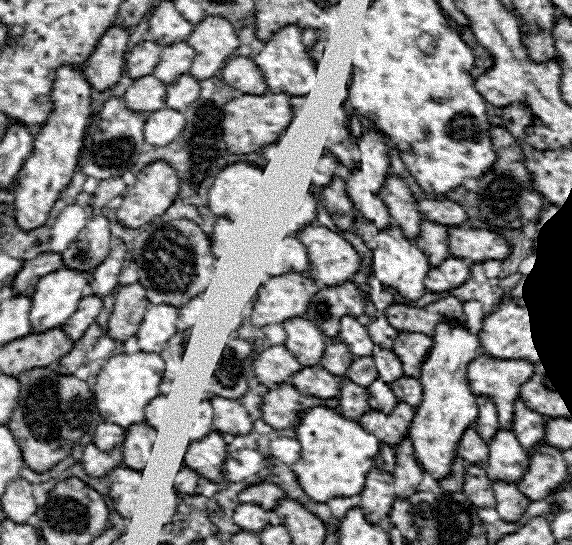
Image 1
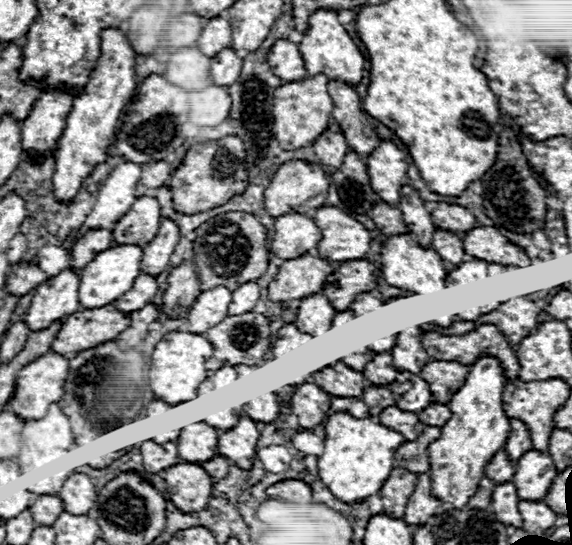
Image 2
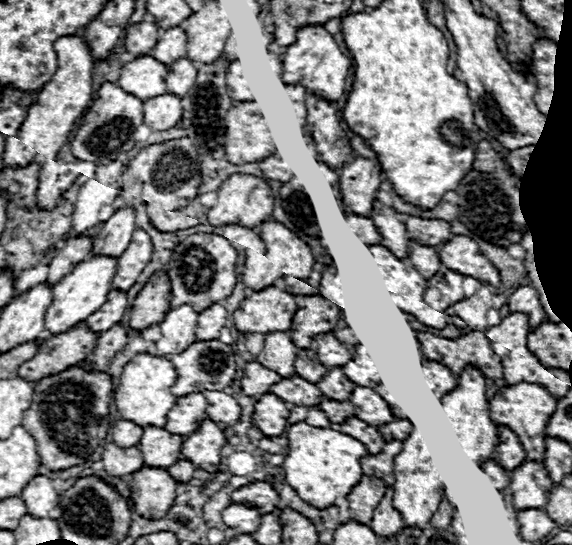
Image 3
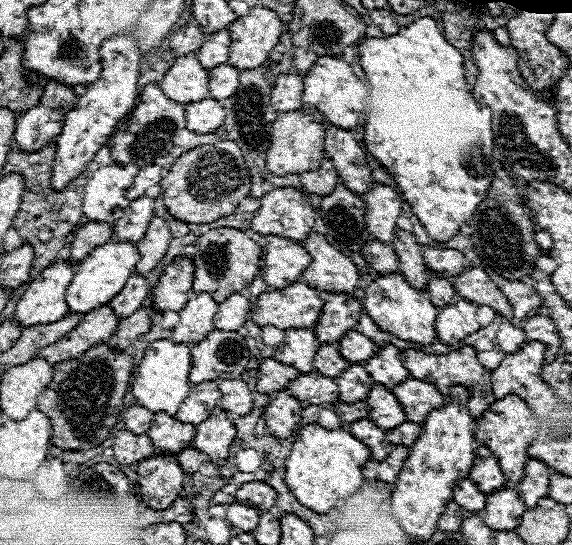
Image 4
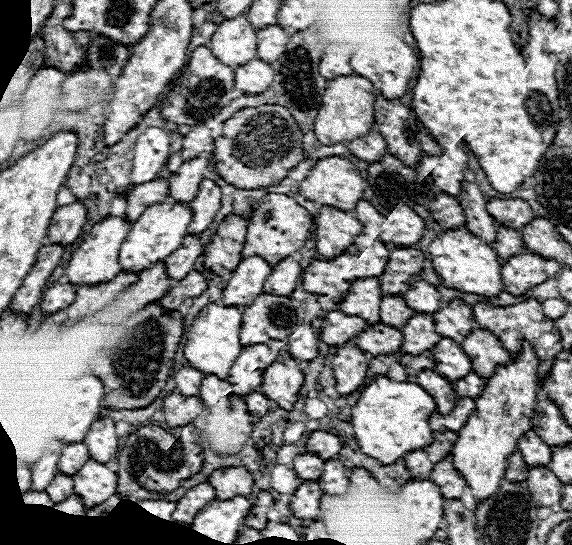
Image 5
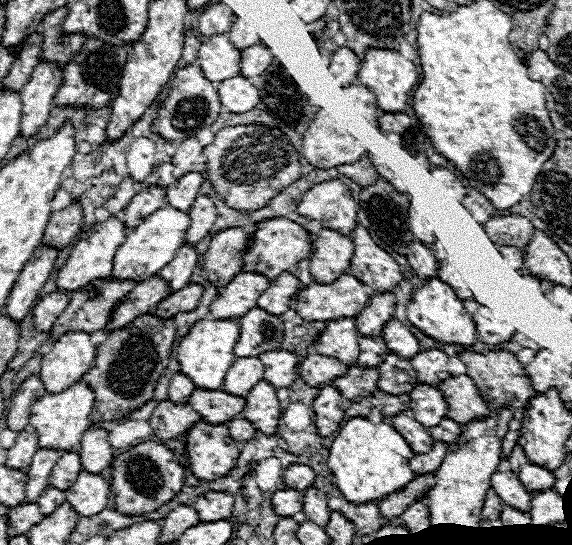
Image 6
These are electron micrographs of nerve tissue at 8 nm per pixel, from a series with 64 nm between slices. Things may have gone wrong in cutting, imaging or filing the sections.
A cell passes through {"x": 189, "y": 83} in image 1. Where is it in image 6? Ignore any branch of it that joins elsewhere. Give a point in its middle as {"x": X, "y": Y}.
{"x": 255, "y": 60}

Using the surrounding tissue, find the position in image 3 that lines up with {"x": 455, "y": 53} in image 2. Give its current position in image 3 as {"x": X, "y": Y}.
{"x": 432, "y": 62}

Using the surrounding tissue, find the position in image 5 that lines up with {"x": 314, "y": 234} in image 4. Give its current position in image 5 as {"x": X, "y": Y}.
{"x": 363, "y": 198}

